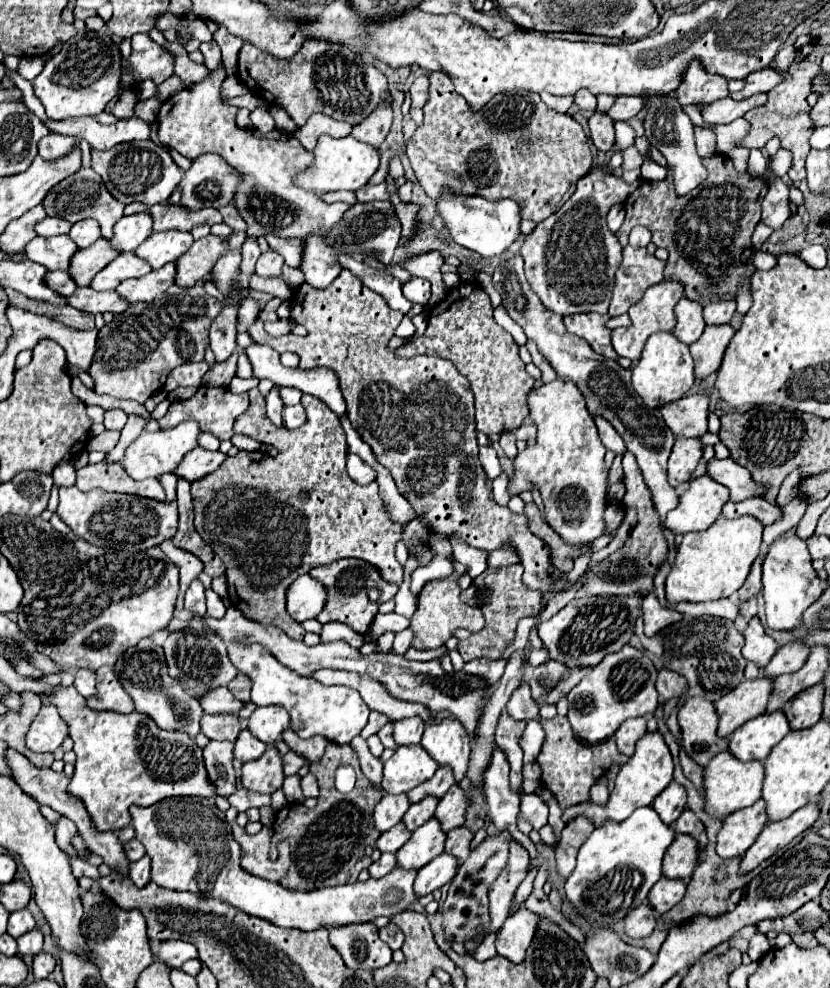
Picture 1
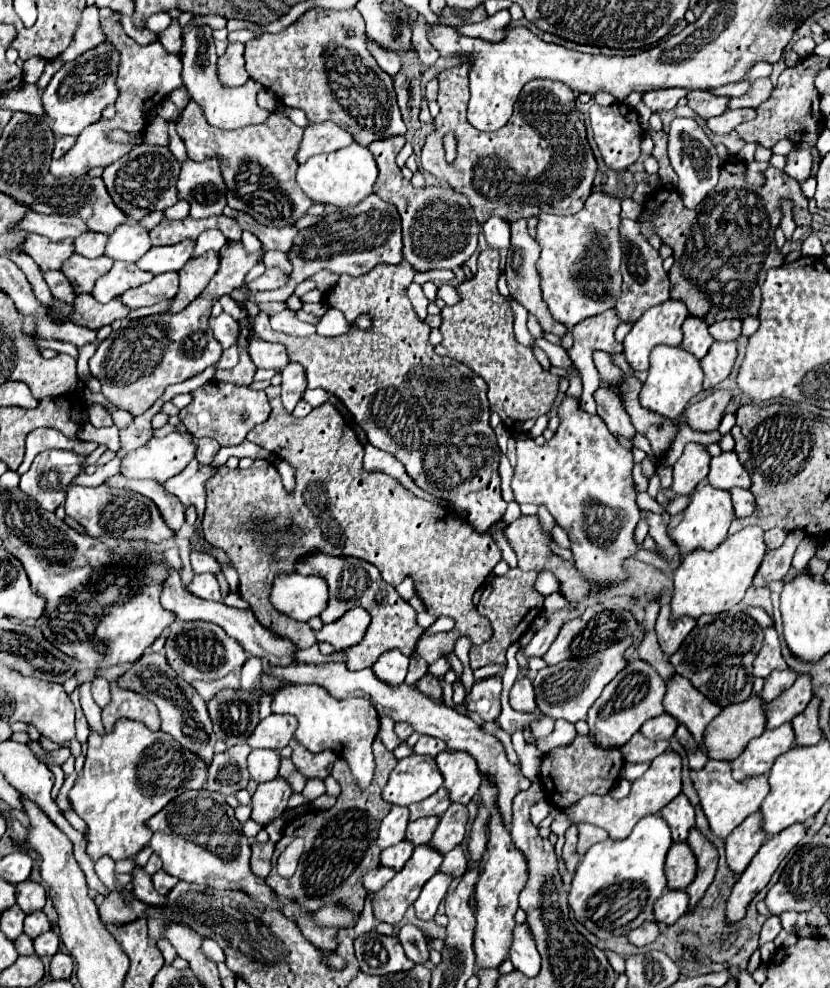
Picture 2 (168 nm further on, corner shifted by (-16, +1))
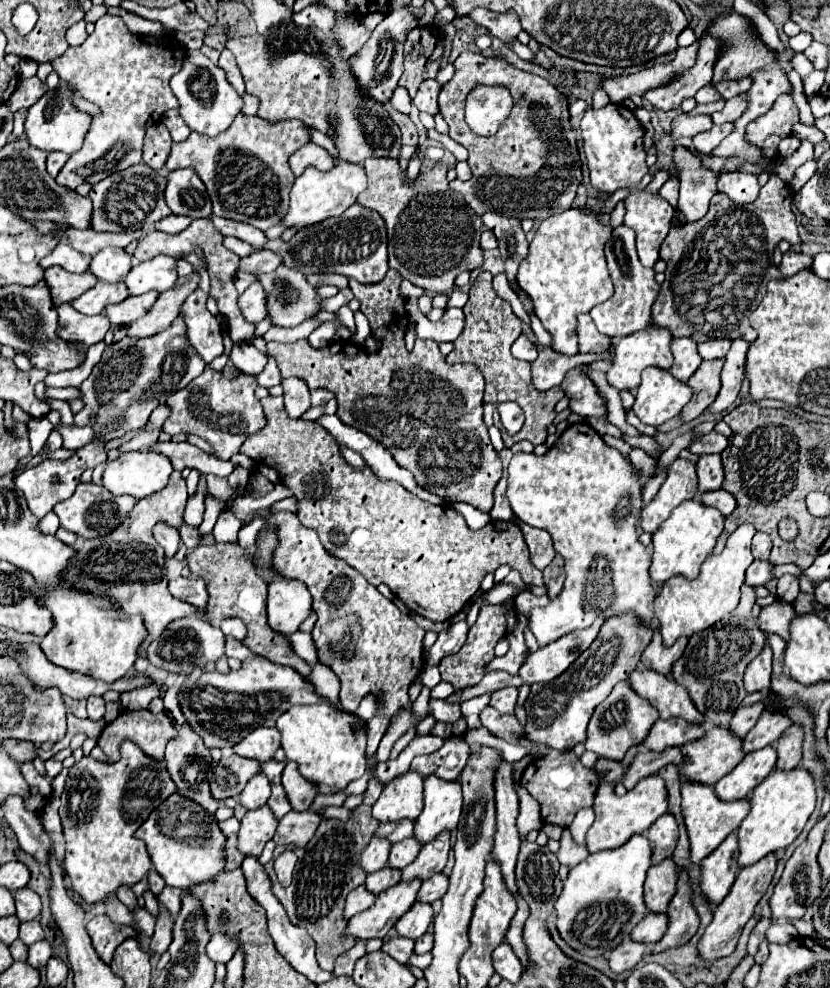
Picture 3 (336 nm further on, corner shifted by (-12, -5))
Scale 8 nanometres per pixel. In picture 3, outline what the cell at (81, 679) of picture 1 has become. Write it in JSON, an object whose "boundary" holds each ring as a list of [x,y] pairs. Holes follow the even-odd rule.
{"boundary":[[[90,696],[86,708],[88,708],[88,718],[100,720],[104,716],[104,698],[102,696]]]}

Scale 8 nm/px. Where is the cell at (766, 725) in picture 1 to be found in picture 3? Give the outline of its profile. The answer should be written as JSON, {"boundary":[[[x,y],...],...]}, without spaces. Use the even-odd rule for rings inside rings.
{"boundary":[[[774,746],[748,752],[744,760],[714,786],[714,790],[722,800],[748,798],[752,790],[774,770],[774,766],[776,766]]]}

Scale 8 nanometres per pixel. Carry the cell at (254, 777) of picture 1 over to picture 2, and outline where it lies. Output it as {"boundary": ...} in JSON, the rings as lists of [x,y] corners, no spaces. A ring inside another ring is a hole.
{"boundary":[[[282,778],[260,784],[252,796],[250,818],[262,826],[268,826],[272,820],[282,816],[282,812],[288,806],[290,794],[292,794],[292,790],[290,790],[288,782]]]}

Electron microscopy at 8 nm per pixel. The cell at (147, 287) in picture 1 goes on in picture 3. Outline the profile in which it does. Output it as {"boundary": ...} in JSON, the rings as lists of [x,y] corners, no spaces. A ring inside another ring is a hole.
{"boundary":[[[154,290],[140,296],[130,296],[120,304],[108,306],[106,316],[114,326],[128,326],[130,322],[142,318],[150,310],[150,306],[156,302],[156,296],[160,296],[160,292],[154,292]]]}

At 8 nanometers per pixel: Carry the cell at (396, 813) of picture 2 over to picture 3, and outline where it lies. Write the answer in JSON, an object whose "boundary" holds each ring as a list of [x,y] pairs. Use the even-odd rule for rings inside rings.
{"boundary":[[[374,836],[372,842],[368,844],[368,848],[362,852],[362,868],[370,874],[370,872],[376,872],[380,868],[386,866],[388,862],[388,852],[392,848],[392,842],[388,838],[380,838],[380,836]]]}

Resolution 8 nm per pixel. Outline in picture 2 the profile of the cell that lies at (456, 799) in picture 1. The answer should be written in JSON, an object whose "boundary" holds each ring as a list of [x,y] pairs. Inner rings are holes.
{"boundary":[[[450,804],[450,808],[440,818],[440,824],[432,836],[430,846],[438,850],[440,854],[448,854],[454,846],[458,846],[464,840],[468,824],[468,810],[462,804]]]}

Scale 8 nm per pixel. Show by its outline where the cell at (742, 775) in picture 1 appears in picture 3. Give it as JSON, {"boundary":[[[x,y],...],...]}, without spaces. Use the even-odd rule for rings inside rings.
{"boundary":[[[684,780],[682,782],[682,814],[684,814],[684,822],[688,828],[688,836],[690,836],[692,860],[700,862],[712,850],[716,850],[724,842],[724,838],[742,824],[742,820],[744,820],[744,816],[748,816],[748,812],[750,812],[748,798],[732,800],[732,802],[720,800],[712,786]]]}

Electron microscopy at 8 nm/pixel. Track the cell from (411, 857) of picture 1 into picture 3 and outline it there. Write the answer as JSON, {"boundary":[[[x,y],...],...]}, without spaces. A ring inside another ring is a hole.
{"boundary":[[[414,878],[410,882],[400,880],[396,886],[388,888],[386,892],[380,892],[376,896],[374,906],[352,916],[346,934],[352,934],[354,938],[362,940],[384,938],[388,930],[400,920],[400,916],[406,914],[408,908],[416,902],[420,884],[420,878]]]}

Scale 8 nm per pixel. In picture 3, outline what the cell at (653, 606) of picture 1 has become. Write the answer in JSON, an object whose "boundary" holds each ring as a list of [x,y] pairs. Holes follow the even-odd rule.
{"boundary":[[[654,628],[652,642],[648,644],[648,648],[642,654],[642,664],[650,670],[660,672],[660,674],[670,674],[672,664],[682,656],[686,644],[688,644],[688,638],[682,636],[674,642],[674,646],[664,646],[662,636],[660,636],[660,628]]]}

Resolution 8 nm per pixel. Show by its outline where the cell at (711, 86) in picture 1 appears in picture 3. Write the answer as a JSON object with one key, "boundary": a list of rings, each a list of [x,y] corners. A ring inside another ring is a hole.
{"boundary":[[[680,114],[678,118],[672,120],[672,136],[680,138],[680,136],[696,136],[698,132],[710,130],[712,128],[712,120],[708,114]]]}

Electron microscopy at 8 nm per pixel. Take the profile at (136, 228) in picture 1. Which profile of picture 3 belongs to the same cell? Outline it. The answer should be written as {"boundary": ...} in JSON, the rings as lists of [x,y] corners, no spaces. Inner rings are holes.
{"boundary":[[[116,246],[102,248],[90,264],[90,272],[104,282],[124,280],[130,268],[132,268],[132,256],[124,248],[116,248]]]}

